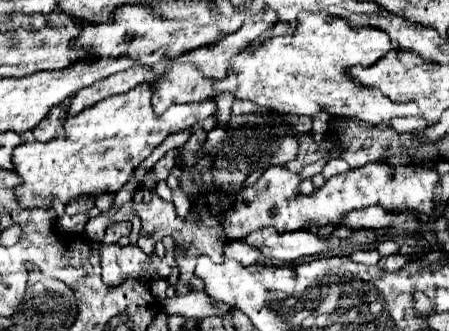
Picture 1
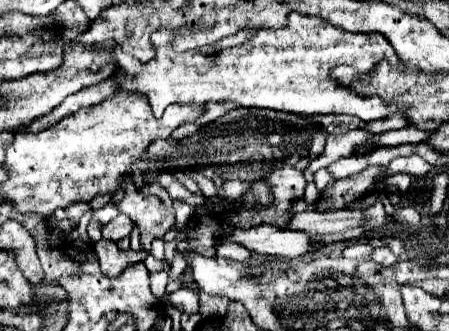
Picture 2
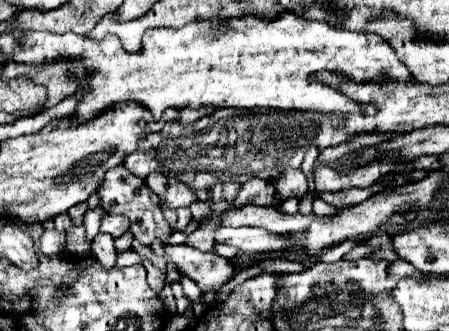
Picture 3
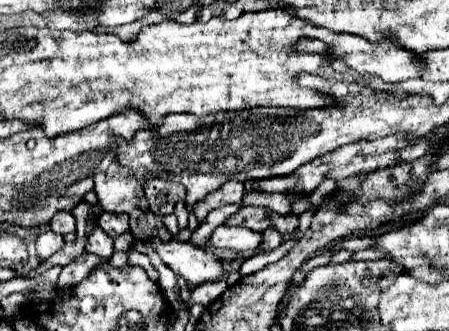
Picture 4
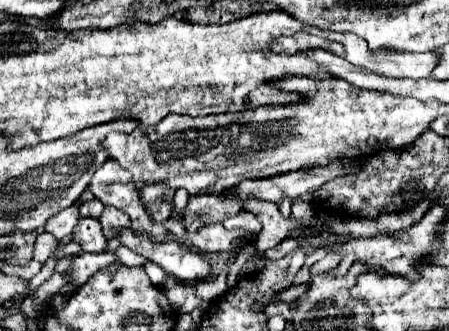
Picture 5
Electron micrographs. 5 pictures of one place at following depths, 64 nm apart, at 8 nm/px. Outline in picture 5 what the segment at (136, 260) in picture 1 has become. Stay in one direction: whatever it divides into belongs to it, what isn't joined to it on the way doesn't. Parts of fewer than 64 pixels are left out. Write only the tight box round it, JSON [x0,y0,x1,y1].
[72,218,106,252]

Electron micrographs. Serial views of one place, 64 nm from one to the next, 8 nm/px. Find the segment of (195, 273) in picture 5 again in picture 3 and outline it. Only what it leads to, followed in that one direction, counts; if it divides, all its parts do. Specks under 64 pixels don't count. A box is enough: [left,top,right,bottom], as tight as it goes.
[164,244,234,292]

